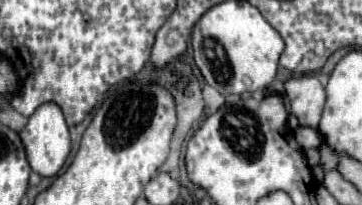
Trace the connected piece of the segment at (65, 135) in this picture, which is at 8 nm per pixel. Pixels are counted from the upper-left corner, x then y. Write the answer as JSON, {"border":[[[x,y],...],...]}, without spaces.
{"border":[[[45,103],[45,105],[37,107],[35,113],[29,117],[29,123],[25,125],[25,129],[19,135],[25,145],[25,153],[27,153],[31,169],[35,173],[39,173],[41,177],[55,177],[71,151],[69,129],[67,129],[61,109],[55,103]]]}

